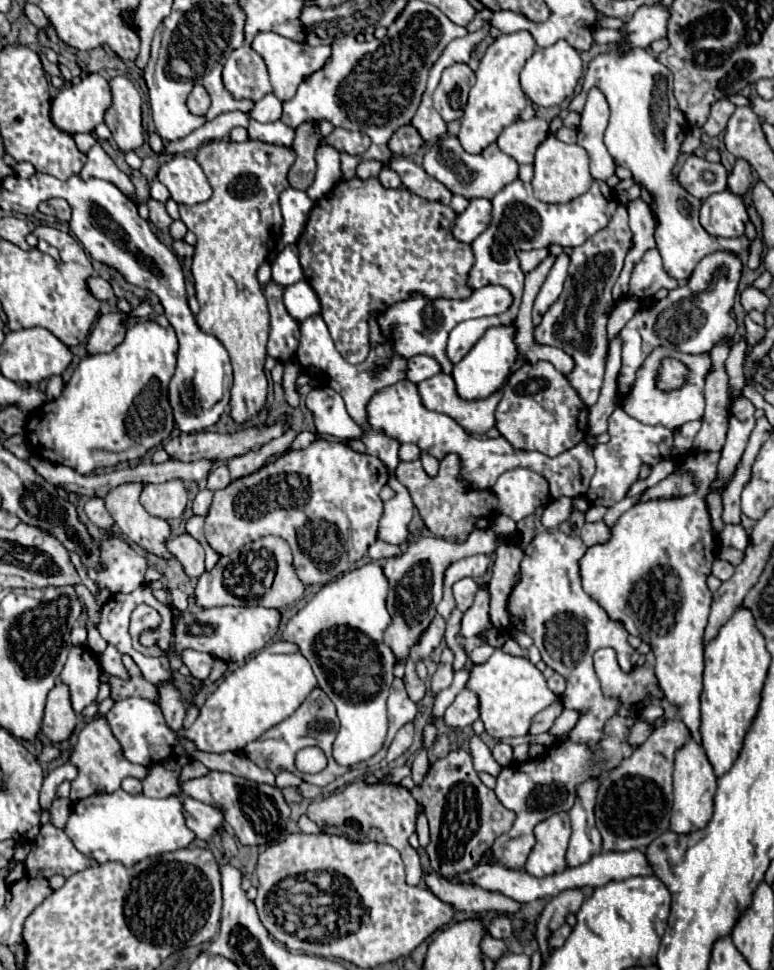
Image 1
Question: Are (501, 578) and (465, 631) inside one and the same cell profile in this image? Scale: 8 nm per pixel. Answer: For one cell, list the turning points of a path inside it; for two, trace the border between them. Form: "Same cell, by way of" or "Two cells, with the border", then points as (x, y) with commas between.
Two cells, with the border (487, 589), (490, 595), (489, 615), (493, 627)

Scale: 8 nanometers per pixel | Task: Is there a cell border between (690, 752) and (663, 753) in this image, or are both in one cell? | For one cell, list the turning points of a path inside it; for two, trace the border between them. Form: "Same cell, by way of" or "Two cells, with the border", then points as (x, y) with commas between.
Two cells, with the border (669, 831), (671, 811), (673, 806), (673, 767), (675, 753), (682, 746), (684, 746), (684, 744), (691, 737)

